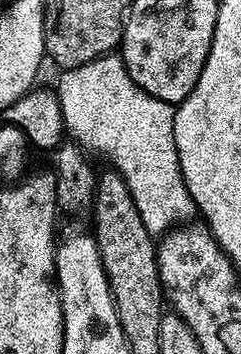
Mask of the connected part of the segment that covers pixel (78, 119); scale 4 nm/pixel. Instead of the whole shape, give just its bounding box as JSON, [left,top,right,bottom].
[57,53,196,214]

